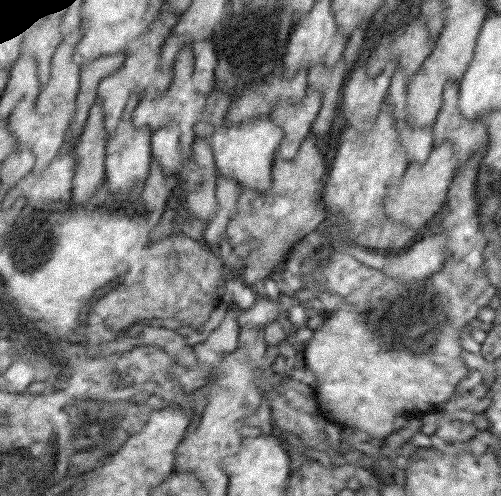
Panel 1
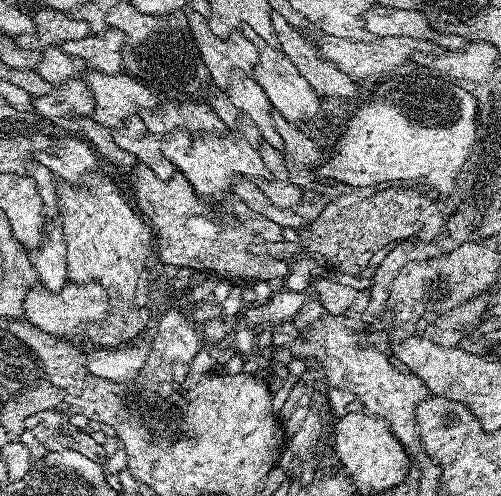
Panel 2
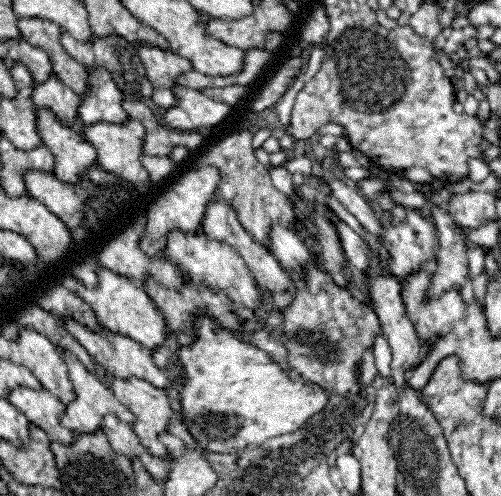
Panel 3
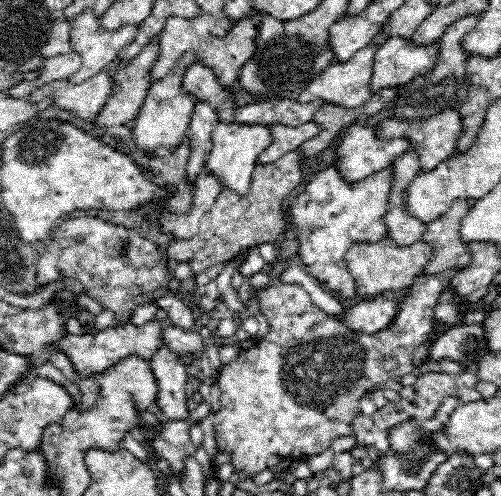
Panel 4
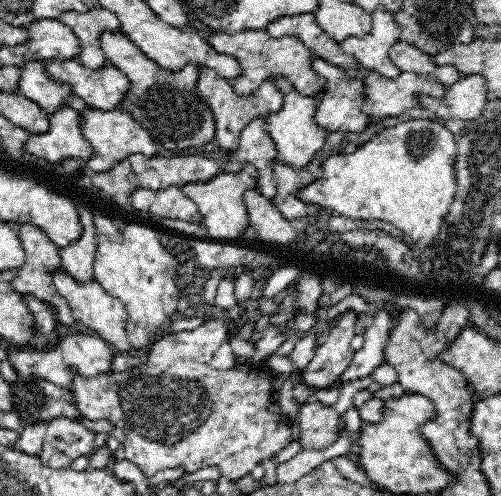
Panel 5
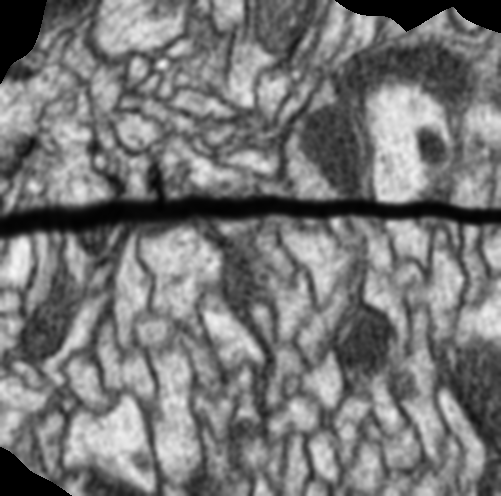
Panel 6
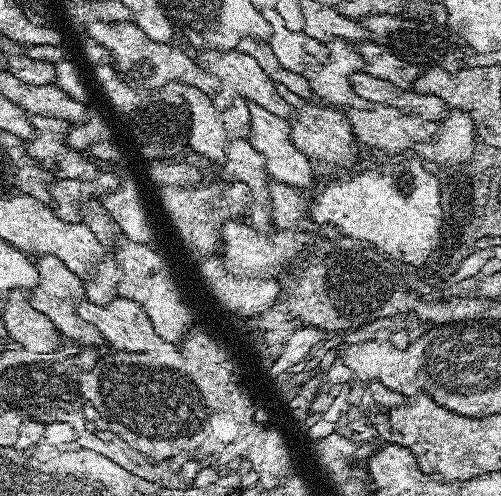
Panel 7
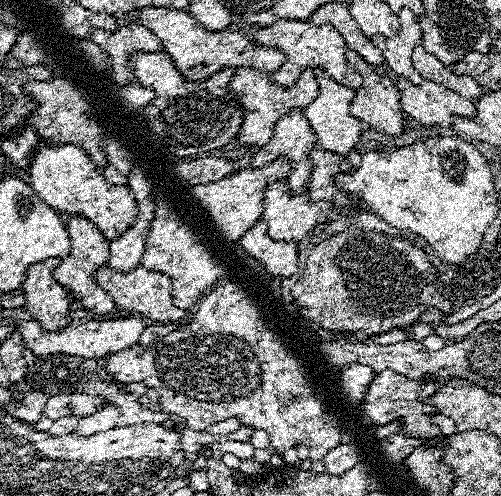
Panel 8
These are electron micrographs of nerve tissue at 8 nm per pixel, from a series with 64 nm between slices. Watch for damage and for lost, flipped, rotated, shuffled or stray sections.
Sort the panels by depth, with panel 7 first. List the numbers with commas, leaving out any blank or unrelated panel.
7, 6, 8, 5, 3, 4, 1, 2

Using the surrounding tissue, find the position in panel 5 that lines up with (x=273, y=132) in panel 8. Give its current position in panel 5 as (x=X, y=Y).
(x=244, y=146)

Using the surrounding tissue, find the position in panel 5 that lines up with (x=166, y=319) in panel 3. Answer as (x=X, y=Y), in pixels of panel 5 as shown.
(x=296, y=163)

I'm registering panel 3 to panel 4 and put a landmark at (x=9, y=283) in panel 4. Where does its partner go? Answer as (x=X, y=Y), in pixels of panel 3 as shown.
(x=353, y=415)

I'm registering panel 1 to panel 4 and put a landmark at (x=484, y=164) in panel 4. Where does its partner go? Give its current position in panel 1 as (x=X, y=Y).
(x=454, y=50)

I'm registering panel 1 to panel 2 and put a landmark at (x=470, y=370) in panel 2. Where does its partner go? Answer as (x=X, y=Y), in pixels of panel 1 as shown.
(x=130, y=463)

